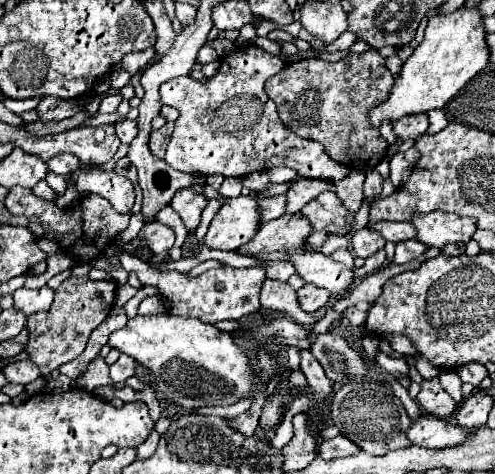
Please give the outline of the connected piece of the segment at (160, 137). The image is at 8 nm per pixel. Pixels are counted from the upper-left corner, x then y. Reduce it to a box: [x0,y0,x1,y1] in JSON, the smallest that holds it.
[150,123,174,159]

